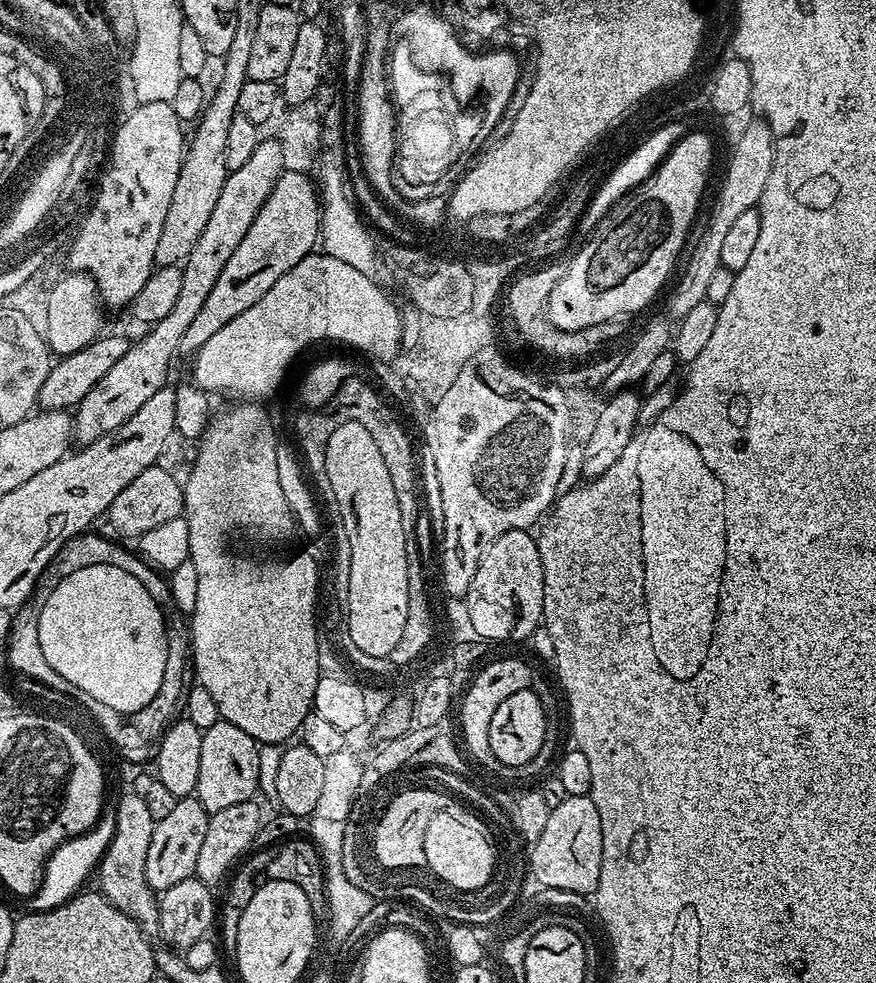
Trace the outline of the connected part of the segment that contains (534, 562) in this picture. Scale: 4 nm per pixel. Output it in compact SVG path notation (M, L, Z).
M527 529L507 531L484 552L464 597L470 608L469 627L479 639L529 639L544 613L544 571L537 539Z

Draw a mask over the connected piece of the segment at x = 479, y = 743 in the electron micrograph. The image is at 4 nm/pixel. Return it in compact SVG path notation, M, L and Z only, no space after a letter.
M504 656L501 660L489 659L483 665L484 669L473 678L468 684L468 689L464 692L464 697L459 697L458 712L460 708L460 732L464 735L464 744L467 755L475 760L485 760L487 764L496 764L498 758L490 750L490 721L494 719L494 714L510 694L518 694L518 690L531 688L534 670L524 660L519 660L516 656Z

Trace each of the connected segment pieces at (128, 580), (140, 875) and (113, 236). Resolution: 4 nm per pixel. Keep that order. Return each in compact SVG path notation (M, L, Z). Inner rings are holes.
M86 566L62 578L62 582L48 593L42 606L42 618L38 618L38 643L42 646L42 654L46 654L46 662L50 662L66 682L74 682L78 690L86 690L90 698L98 698L98 702L110 706L116 714L142 710L166 682L168 634L164 630L164 616L150 590L146 590L134 574L118 566Z
M128 790L128 793L114 804L116 814L116 825L112 841L108 844L108 849L104 851L104 856L98 865L98 876L100 872L99 891L104 893L104 897L118 910L122 910L131 920L135 920L141 928L145 930L155 929L160 922L160 906L157 893L152 891L150 882L146 880L146 853L150 850L150 838L154 838L156 820L150 818L150 810L146 806L143 795L139 791Z
M169 101L137 103L135 107L121 122L120 129L112 140L112 157L109 158L108 169L100 180L96 201L93 202L88 216L86 212L81 219L80 227L76 229L66 248L68 268L73 272L89 274L96 283L99 299L112 308L120 308L123 304L131 305L157 267L158 238L166 222L166 210L170 210L170 198L178 182L186 147L185 125L178 114L174 114Z

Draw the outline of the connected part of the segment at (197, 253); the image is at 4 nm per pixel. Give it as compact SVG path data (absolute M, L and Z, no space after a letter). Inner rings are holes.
M206 222L206 230L202 230L202 238L198 238L194 250L188 255L188 259L183 265L182 290L170 314L167 314L166 318L162 318L161 321L153 323L147 329L149 332L137 344L135 341L129 347L126 354L114 364L113 369L77 405L74 412L73 433L75 441L79 445L92 444L98 437L121 428L131 416L138 414L138 410L142 406L146 406L146 402L150 402L150 398L154 398L154 394L158 394L160 388L169 383L168 367L172 364L172 352L174 354L180 352L180 336L186 330L186 326L190 326L190 322L194 322L194 314L198 314L198 310L202 310L202 302L206 302L206 294L210 294L214 282L218 282L218 274L222 274L222 266L226 266L226 262L230 262L230 254L234 254L234 250L238 250L238 242L242 242L242 238L246 238L246 232L240 232L240 236L236 236L236 232L232 232L232 224Z

